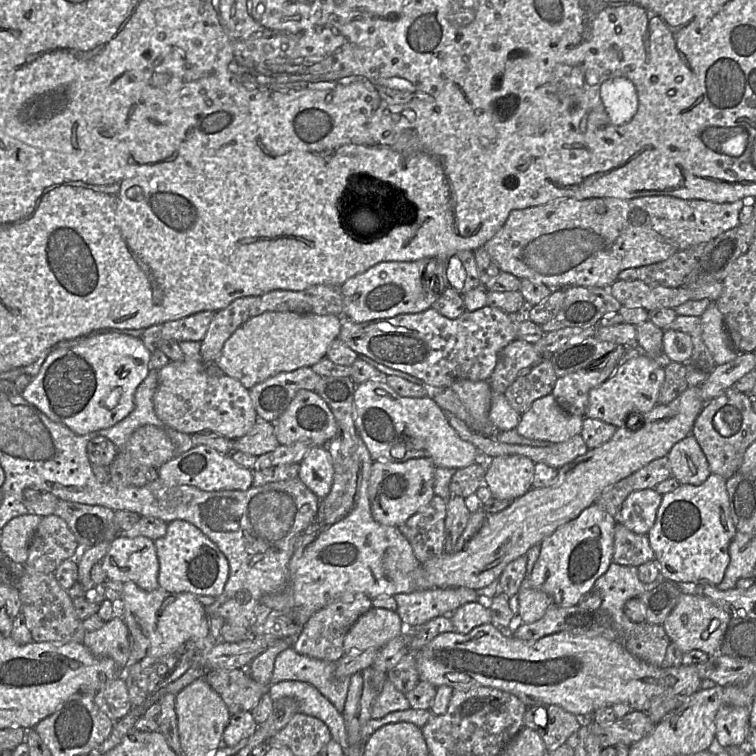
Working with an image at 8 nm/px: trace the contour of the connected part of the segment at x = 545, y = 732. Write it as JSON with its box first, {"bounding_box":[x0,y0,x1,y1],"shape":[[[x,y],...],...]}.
{"bounding_box":[538,706,582,752],"shape":[[[546,706],[548,723],[546,727],[538,729],[548,752],[552,752],[566,743],[582,725],[581,718],[569,713],[560,706]]]}

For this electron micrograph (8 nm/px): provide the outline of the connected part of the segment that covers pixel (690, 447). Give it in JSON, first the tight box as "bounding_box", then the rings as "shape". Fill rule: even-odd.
{"bounding_box":[667,435,712,486],"shape":[[[692,435],[677,442],[667,458],[672,476],[681,484],[699,486],[712,474],[705,454]]]}

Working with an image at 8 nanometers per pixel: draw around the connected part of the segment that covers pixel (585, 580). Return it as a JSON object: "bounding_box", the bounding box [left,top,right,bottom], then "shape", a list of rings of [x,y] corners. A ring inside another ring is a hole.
{"bounding_box":[522,504,615,607],"shape":[[[597,504],[586,508],[577,518],[542,540],[539,557],[532,573],[526,575],[522,589],[541,590],[552,598],[553,603],[562,607],[577,606],[612,562],[615,526],[615,519]]]}

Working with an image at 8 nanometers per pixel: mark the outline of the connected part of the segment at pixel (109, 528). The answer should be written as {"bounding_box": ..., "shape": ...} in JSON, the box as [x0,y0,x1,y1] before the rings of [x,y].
{"bounding_box":[53,499,119,549],"shape":[[[59,499],[53,514],[68,524],[80,547],[86,549],[104,541],[111,542],[119,536],[114,513],[104,506]]]}

